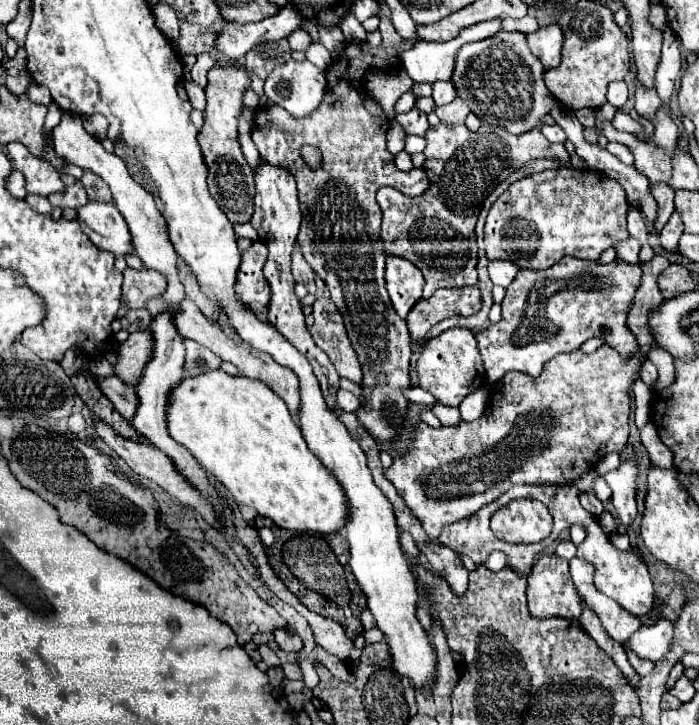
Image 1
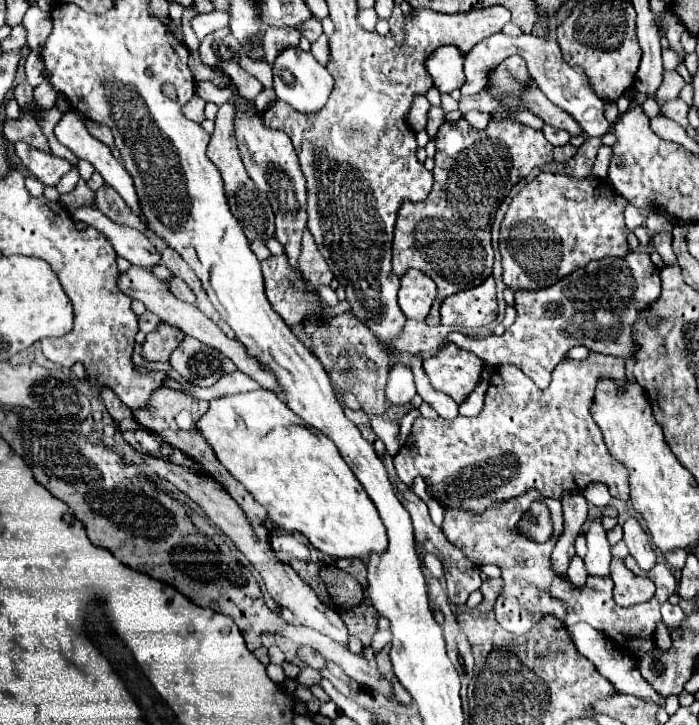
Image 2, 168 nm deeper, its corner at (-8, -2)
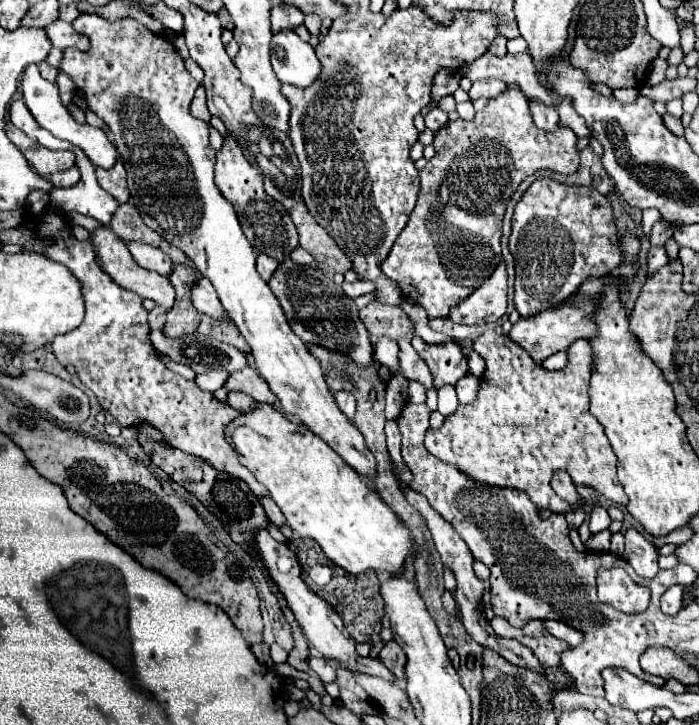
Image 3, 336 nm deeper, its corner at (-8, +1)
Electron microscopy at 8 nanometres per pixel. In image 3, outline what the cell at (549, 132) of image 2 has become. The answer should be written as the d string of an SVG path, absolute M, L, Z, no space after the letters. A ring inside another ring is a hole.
M530 101L530 111L532 111L532 119L534 119L536 127L540 127L544 131L556 131L556 127L560 125L558 111L554 107L542 105L538 101Z

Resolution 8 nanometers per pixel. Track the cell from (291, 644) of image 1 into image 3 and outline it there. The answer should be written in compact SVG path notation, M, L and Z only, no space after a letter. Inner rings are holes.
M312 655L312 657L308 659L308 663L310 663L310 669L316 671L316 675L318 675L324 683L334 681L336 671L334 671L334 667L332 667L326 659L322 659L322 657L314 657L314 655Z

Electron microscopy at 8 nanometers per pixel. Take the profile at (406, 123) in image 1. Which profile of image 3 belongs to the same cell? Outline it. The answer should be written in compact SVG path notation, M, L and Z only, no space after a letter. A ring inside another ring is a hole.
M434 107L428 115L426 115L426 127L432 131L438 131L440 127L444 127L448 121L448 113L442 111L440 107Z

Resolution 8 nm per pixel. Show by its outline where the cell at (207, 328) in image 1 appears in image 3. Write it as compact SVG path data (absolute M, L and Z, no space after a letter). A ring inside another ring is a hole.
M102 227L98 229L96 233L92 233L92 241L94 241L94 251L96 251L96 259L100 263L100 267L120 285L120 287L126 287L126 291L132 291L136 295L140 295L142 299L152 299L156 305L160 307L166 307L170 309L176 301L176 293L174 293L174 287L170 285L170 281L166 277L162 277L160 273L156 271L148 271L148 269L142 269L134 263L132 255L128 253L126 245L108 229L108 227Z

